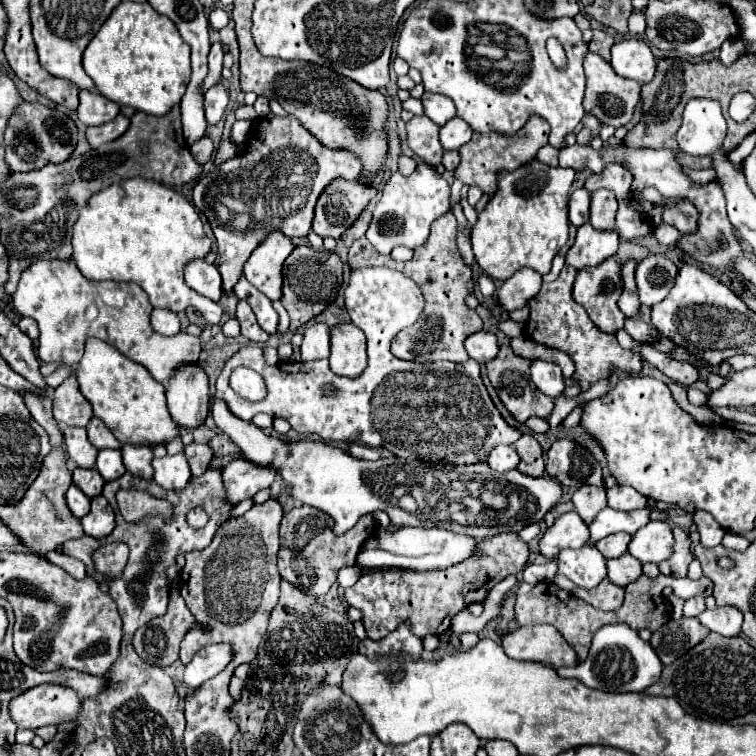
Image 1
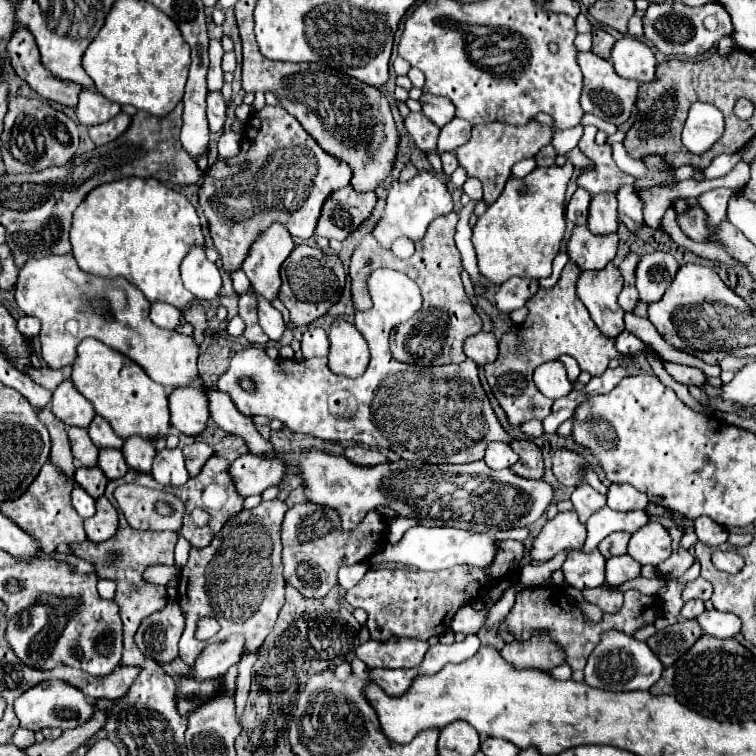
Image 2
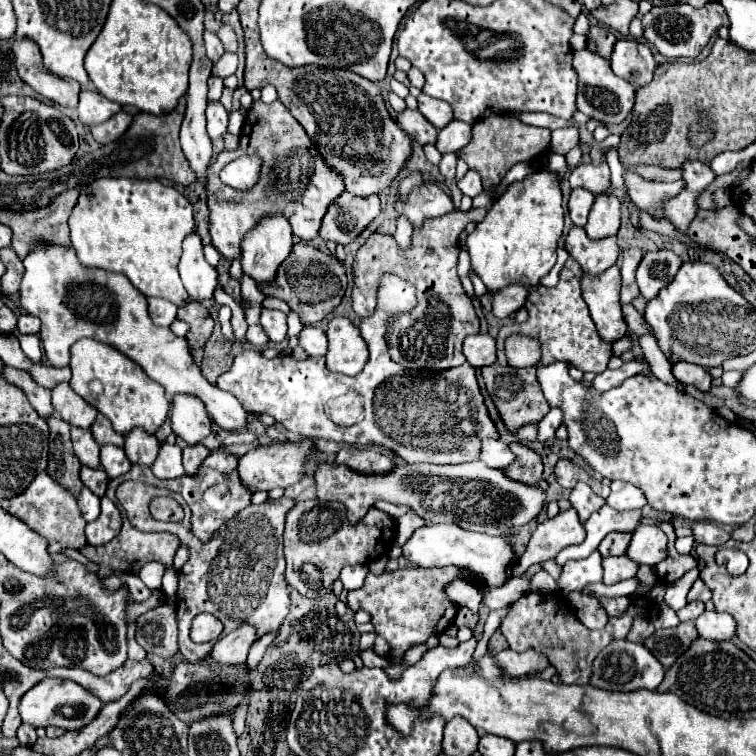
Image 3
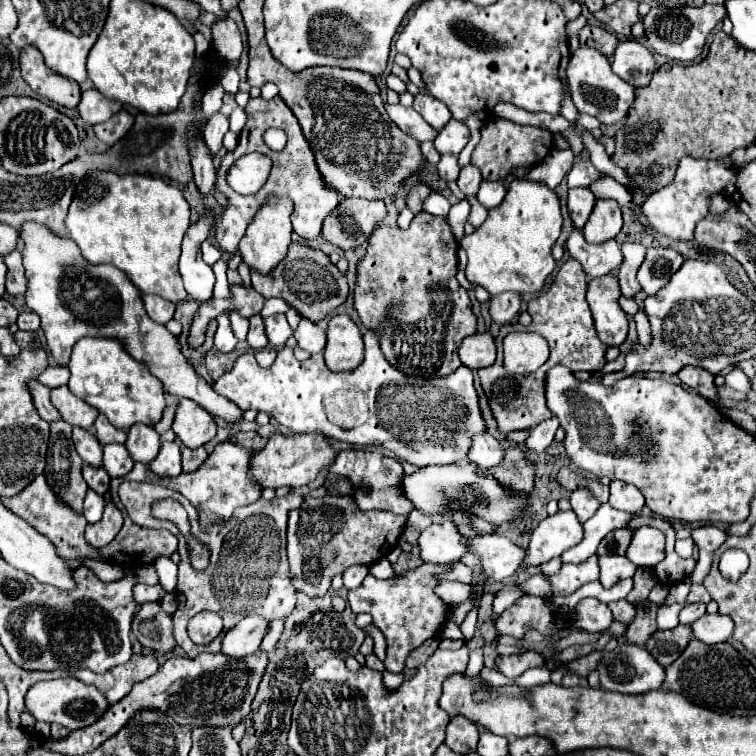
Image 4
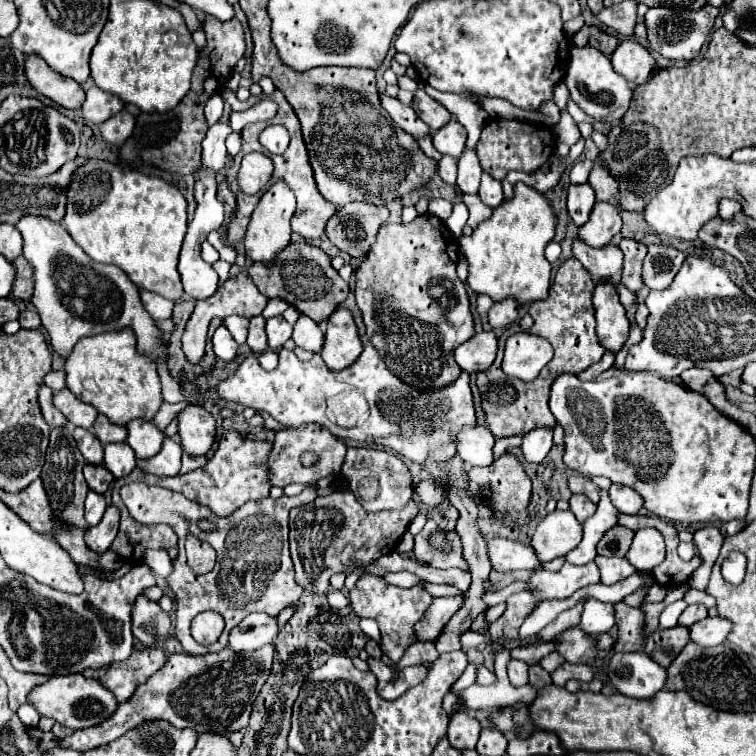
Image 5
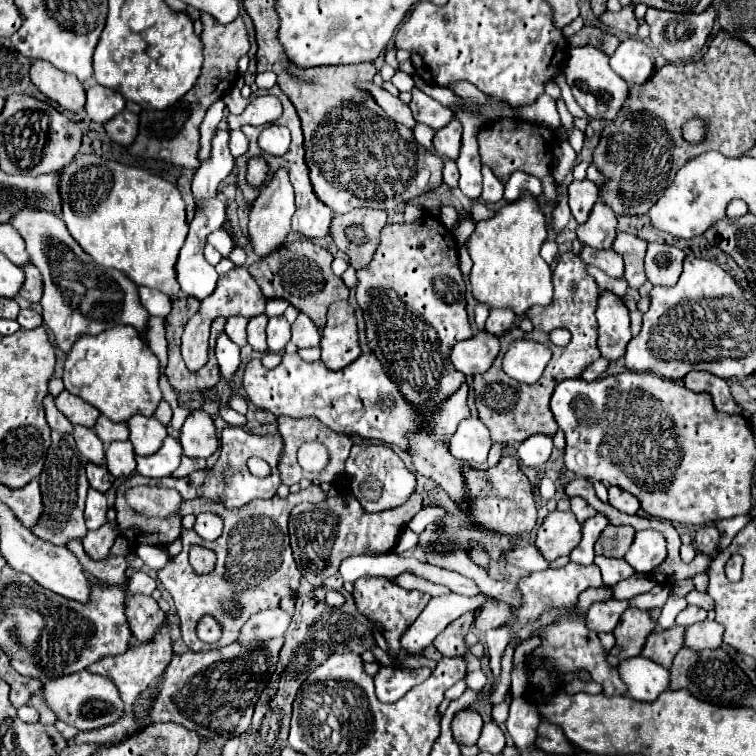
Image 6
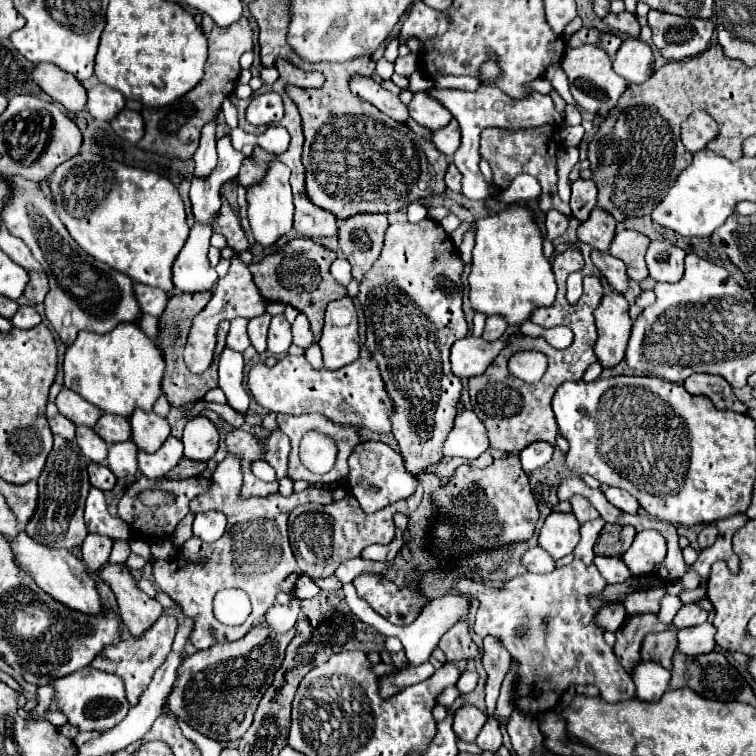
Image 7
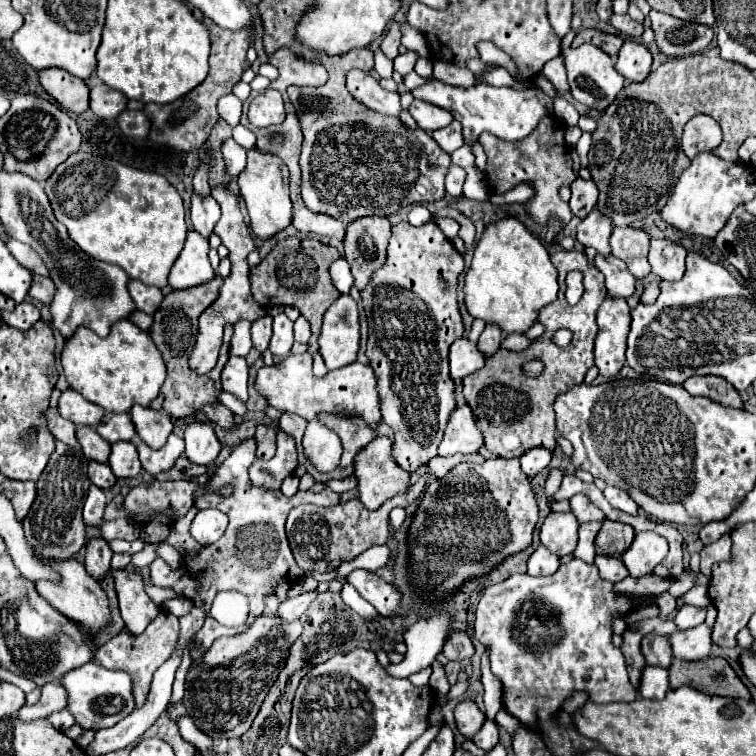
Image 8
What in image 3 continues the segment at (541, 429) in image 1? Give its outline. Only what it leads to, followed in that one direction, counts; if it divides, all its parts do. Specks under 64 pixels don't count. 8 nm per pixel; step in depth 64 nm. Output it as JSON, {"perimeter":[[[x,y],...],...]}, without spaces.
{"perimeter":[[[526,424],[526,426],[518,428],[518,430],[516,430],[516,434],[518,434],[518,438],[520,438],[520,440],[532,442],[532,440],[536,440],[536,436],[538,436],[538,424]]]}

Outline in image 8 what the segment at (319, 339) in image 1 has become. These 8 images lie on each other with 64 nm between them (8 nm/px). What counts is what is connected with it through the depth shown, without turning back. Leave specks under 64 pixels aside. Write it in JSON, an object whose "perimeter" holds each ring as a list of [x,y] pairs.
{"perimeter":[[[298,316],[298,320],[294,322],[294,340],[300,344],[308,344],[310,338],[310,324],[304,316]]]}

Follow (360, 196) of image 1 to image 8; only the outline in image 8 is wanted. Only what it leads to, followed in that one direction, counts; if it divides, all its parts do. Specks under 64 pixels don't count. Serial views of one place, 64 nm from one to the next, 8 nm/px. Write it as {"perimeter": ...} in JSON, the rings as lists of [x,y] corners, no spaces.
{"perimeter":[[[386,216],[358,218],[346,226],[344,258],[354,276],[354,286],[362,290],[374,270],[384,264],[384,252],[390,238],[390,222]]]}

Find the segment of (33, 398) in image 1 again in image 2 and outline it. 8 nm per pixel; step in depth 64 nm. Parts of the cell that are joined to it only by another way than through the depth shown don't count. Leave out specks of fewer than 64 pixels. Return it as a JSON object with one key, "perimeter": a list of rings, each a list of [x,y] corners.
{"perimeter":[[[50,406],[38,408],[36,410],[40,422],[48,428],[50,438],[52,438],[52,452],[50,452],[50,460],[64,472],[64,474],[74,474],[74,460],[72,460],[72,452],[70,452],[70,442],[68,442],[68,434],[64,430],[64,424],[52,414]]]}

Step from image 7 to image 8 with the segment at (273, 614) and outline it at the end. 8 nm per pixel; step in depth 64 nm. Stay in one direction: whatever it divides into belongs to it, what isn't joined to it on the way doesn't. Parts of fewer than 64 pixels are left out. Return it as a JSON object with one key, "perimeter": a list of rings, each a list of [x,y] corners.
{"perimeter":[[[306,592],[306,594],[300,594],[296,598],[288,598],[286,602],[282,602],[276,610],[276,616],[284,622],[294,622],[300,618],[300,614],[308,608],[308,604],[316,598],[316,592]]]}

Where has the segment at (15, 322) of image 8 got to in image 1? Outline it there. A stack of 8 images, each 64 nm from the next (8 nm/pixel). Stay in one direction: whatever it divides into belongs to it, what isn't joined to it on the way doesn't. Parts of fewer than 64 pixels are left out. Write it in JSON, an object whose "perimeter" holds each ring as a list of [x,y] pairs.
{"perimeter":[[[20,318],[18,328],[20,328],[28,338],[32,338],[32,340],[38,338],[38,324],[36,324],[34,318]]]}

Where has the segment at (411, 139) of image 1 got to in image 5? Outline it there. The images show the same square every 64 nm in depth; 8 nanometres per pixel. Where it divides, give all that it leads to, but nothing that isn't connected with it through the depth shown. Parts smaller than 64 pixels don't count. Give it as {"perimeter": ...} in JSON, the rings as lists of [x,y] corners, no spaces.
{"perimeter":[[[380,94],[380,96],[382,96],[380,100],[382,100],[384,110],[390,114],[390,118],[392,118],[404,132],[412,134],[416,140],[432,134],[430,126],[424,124],[410,106],[402,106],[396,98],[388,98],[386,94]]]}

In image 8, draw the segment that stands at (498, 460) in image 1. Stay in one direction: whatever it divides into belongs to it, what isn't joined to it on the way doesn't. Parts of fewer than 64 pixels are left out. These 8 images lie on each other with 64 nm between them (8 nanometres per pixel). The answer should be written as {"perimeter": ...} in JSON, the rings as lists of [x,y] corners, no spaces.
{"perimeter":[[[458,406],[456,414],[452,414],[448,422],[438,454],[440,456],[478,454],[482,446],[484,446],[484,436],[476,424],[476,418],[472,416],[472,410],[468,406]]]}

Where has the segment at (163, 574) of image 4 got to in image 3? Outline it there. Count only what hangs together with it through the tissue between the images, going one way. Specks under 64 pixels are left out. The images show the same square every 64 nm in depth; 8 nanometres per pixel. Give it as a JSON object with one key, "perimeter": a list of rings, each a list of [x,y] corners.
{"perimeter":[[[170,566],[168,572],[164,574],[164,580],[162,580],[162,592],[164,592],[168,598],[174,598],[176,588],[178,588],[178,576],[176,576],[176,570]]]}

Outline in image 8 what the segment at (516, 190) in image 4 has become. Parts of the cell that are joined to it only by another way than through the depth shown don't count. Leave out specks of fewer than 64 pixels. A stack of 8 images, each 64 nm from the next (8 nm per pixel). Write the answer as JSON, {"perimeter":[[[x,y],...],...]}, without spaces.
{"perimeter":[[[516,216],[488,222],[466,274],[466,308],[474,318],[496,322],[506,334],[524,332],[536,322],[538,310],[556,300],[556,276],[548,250]]]}

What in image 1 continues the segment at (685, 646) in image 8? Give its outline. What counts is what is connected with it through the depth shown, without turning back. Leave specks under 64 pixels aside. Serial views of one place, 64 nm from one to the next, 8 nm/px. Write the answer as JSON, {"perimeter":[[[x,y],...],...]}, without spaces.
{"perimeter":[[[716,606],[714,610],[704,610],[698,620],[712,632],[726,636],[738,636],[742,628],[742,614],[734,606]]]}

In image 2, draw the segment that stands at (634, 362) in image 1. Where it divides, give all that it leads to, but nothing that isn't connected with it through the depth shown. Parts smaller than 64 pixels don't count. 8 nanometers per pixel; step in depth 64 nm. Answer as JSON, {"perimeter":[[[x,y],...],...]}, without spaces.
{"perimeter":[[[568,262],[562,270],[560,280],[552,288],[540,288],[532,300],[526,302],[528,316],[526,320],[512,332],[504,334],[498,348],[500,354],[494,362],[484,366],[486,380],[498,398],[500,406],[510,418],[510,424],[520,426],[526,420],[538,418],[544,420],[550,414],[552,400],[544,398],[540,390],[536,390],[532,382],[532,372],[538,364],[544,364],[548,360],[554,360],[561,355],[569,355],[576,358],[582,372],[588,372],[590,376],[600,376],[608,368],[608,362],[612,358],[626,360],[626,366],[632,364],[630,356],[624,356],[616,350],[616,340],[602,336],[592,322],[586,306],[576,298],[576,280],[580,276],[580,268],[572,262]]]}

